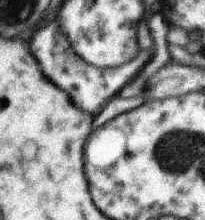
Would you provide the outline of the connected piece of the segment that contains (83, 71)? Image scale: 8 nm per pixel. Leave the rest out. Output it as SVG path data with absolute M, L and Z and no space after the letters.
M57 19L34 37L30 49L34 49L34 55L38 57L38 61L42 61L42 69L46 69L46 77L50 77L56 85L62 85L62 89L66 89L68 93L74 93L74 101L78 101L78 105L82 105L82 109L86 109L88 113L98 113L104 105L110 103L124 87L142 73L153 57L153 52L144 50L134 61L120 65L118 69L98 69L98 66L90 65L84 57L78 55L69 34L62 29L61 21Z

